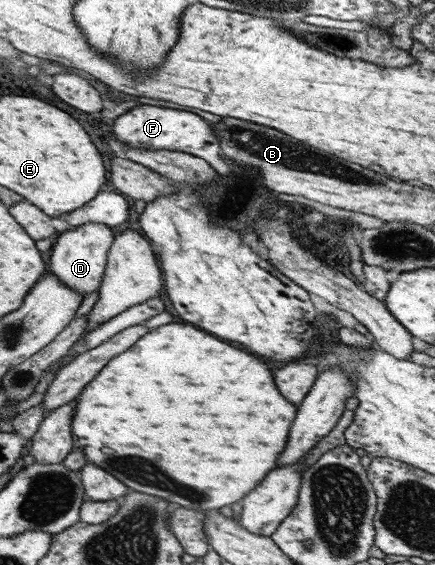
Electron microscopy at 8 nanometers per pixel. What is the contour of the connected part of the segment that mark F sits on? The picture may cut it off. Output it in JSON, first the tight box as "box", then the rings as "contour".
{"box":[109,104,231,175],"contour":[[[139,104],[109,122],[110,133],[124,145],[149,151],[178,151],[204,159],[220,175],[230,175],[231,168],[218,156],[220,145],[209,122],[195,113],[156,105]]]}

